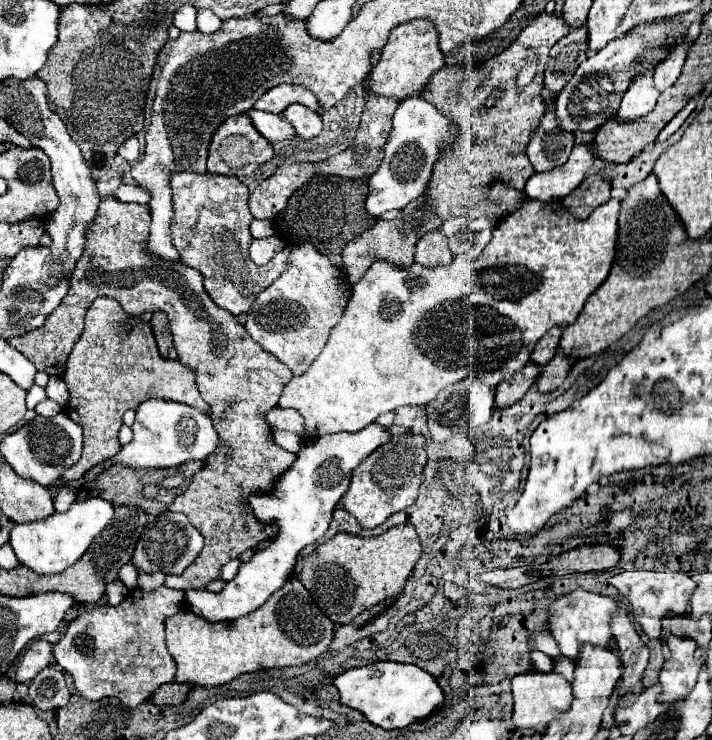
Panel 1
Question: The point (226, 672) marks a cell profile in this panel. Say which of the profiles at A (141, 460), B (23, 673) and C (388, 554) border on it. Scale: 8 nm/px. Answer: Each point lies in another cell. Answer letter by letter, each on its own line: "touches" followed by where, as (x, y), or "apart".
A: apart
B: apart
C: touches (314, 600)

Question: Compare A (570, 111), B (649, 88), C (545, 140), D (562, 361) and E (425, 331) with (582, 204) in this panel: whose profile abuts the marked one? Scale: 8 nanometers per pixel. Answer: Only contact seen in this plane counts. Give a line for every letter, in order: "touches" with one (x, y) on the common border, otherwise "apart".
A: apart
B: apart
C: apart
D: apart
E: touches (590, 212)

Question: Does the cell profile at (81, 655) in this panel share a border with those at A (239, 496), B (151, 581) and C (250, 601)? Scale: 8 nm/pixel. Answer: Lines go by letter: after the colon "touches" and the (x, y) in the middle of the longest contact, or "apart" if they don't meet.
A: touches (174, 588)
B: touches (149, 590)
C: touches (184, 599)

